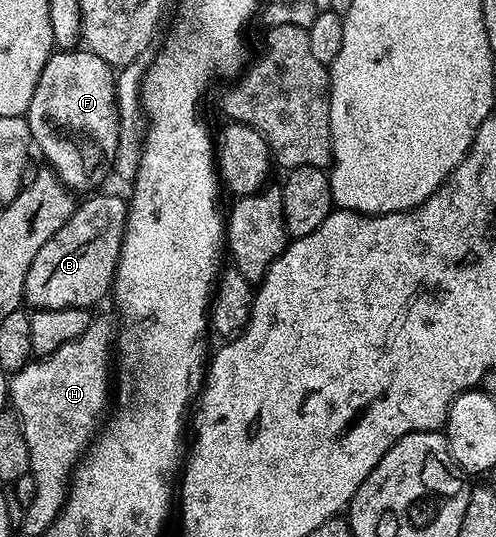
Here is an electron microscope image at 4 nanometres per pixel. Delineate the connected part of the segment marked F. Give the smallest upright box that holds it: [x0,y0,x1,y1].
[26,47,120,194]

